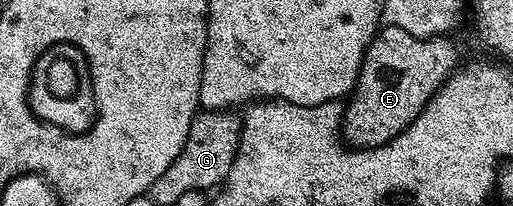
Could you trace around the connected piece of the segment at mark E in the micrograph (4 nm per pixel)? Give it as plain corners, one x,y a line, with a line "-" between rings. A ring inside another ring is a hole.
384,25
377,32
362,59
362,67
356,85
342,109
342,137
351,148
355,150
373,149
384,145
402,131
406,131
406,127
410,127
410,123
414,123
414,119
418,119
418,115
430,103
432,96
444,85
444,80
451,77
458,68
456,45
448,40
452,39
444,35
415,37
402,31
402,27
397,25

